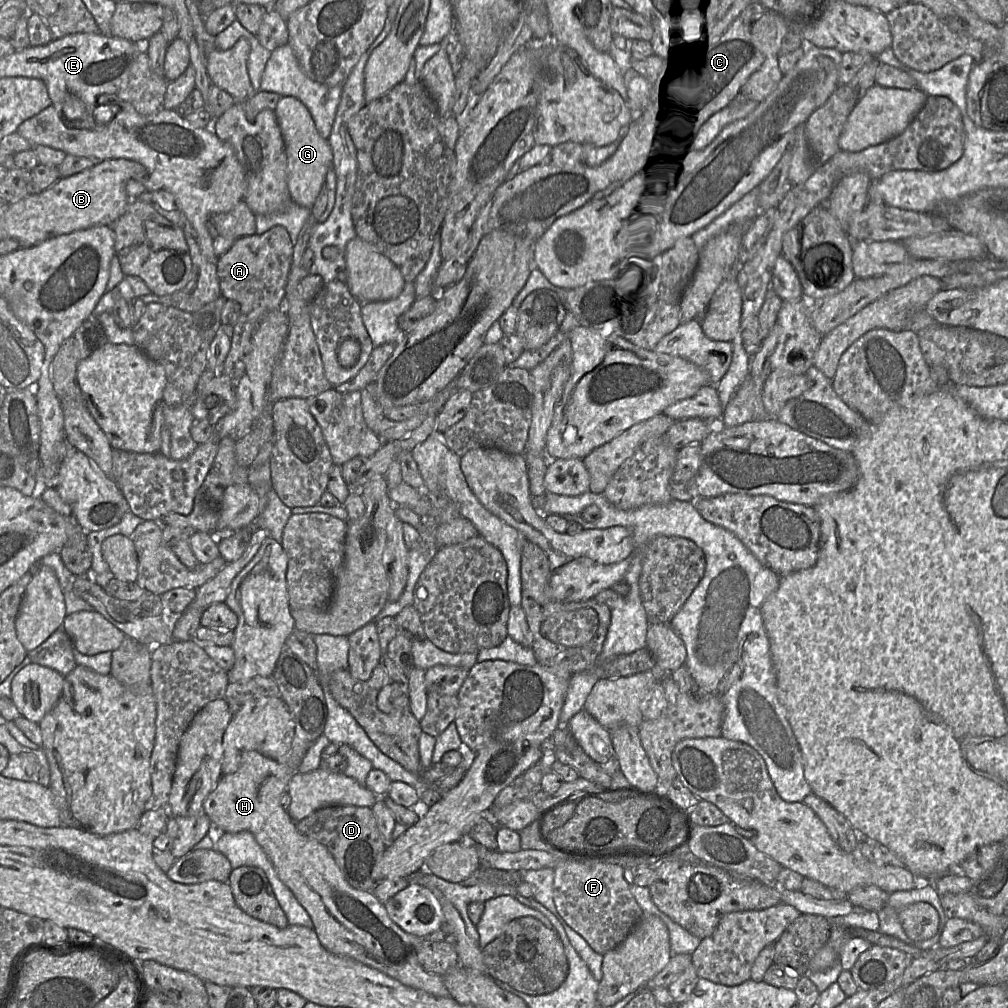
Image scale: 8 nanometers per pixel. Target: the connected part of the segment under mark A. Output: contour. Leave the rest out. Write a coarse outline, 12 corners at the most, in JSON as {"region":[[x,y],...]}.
{"region":[[287,230],[237,238],[216,260],[240,304],[222,373],[237,387],[260,320],[284,308]]}

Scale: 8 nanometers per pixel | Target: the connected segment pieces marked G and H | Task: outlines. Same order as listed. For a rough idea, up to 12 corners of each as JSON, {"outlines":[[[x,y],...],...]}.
{"outlines":[[[306,106],[274,108],[296,204],[311,208],[333,165]],[[243,751],[202,812],[253,834],[329,952],[449,997],[425,940],[280,806],[299,768]]]}

